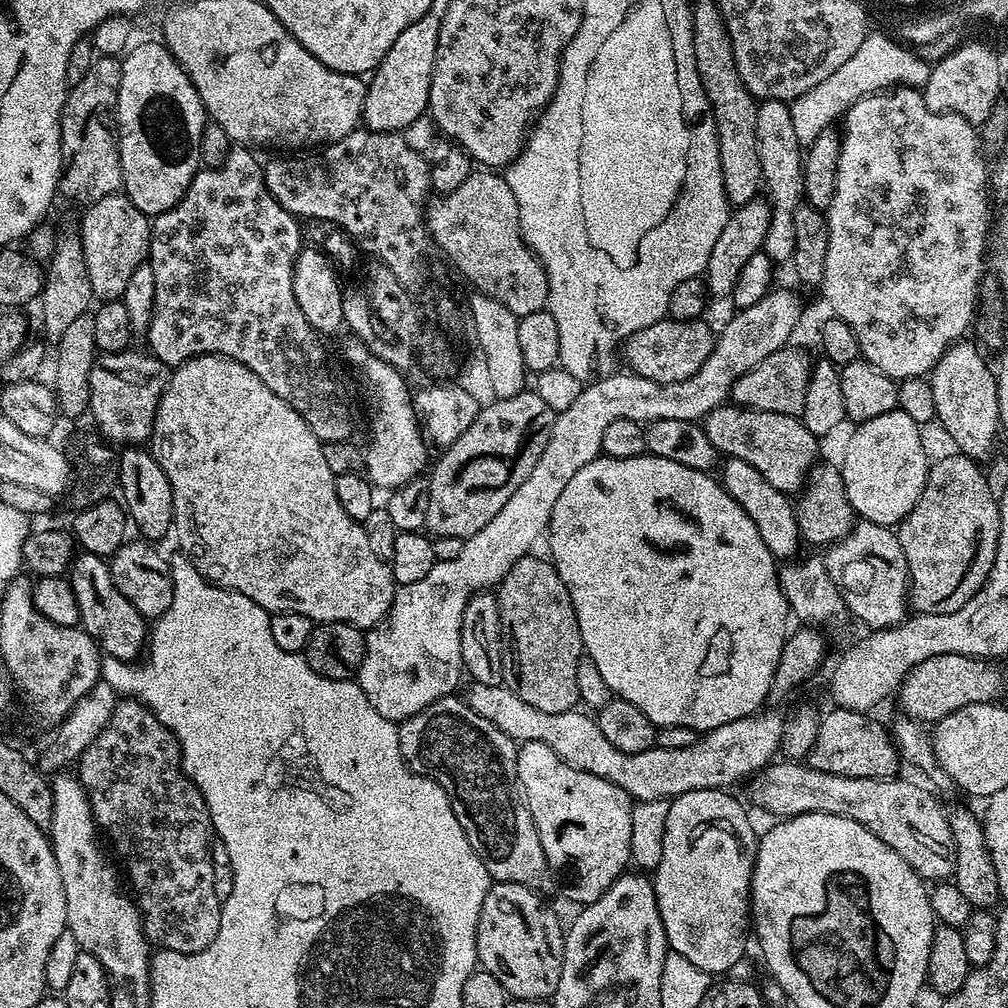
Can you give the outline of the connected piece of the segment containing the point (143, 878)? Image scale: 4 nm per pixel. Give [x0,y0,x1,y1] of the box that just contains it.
[78,698,220,952]

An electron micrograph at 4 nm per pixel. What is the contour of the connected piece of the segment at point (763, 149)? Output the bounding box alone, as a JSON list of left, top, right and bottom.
[757,100,805,262]

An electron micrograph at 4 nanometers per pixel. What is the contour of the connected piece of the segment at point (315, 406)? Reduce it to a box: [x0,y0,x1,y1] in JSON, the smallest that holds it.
[146,146,356,444]

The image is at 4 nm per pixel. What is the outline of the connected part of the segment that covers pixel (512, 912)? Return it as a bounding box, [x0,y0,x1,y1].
[476,883,565,1000]

